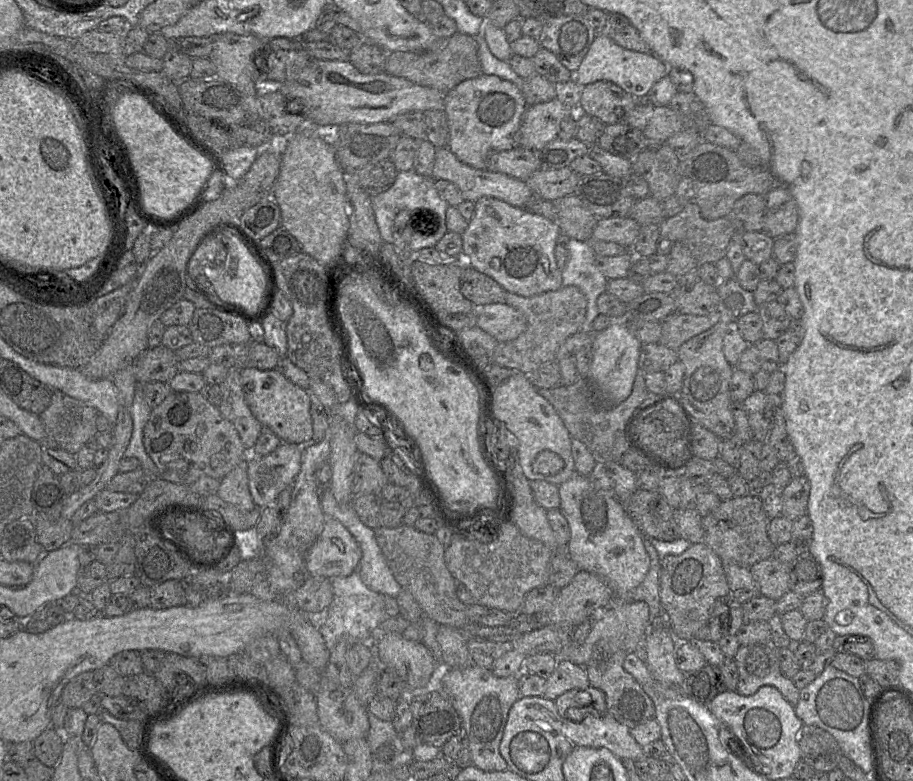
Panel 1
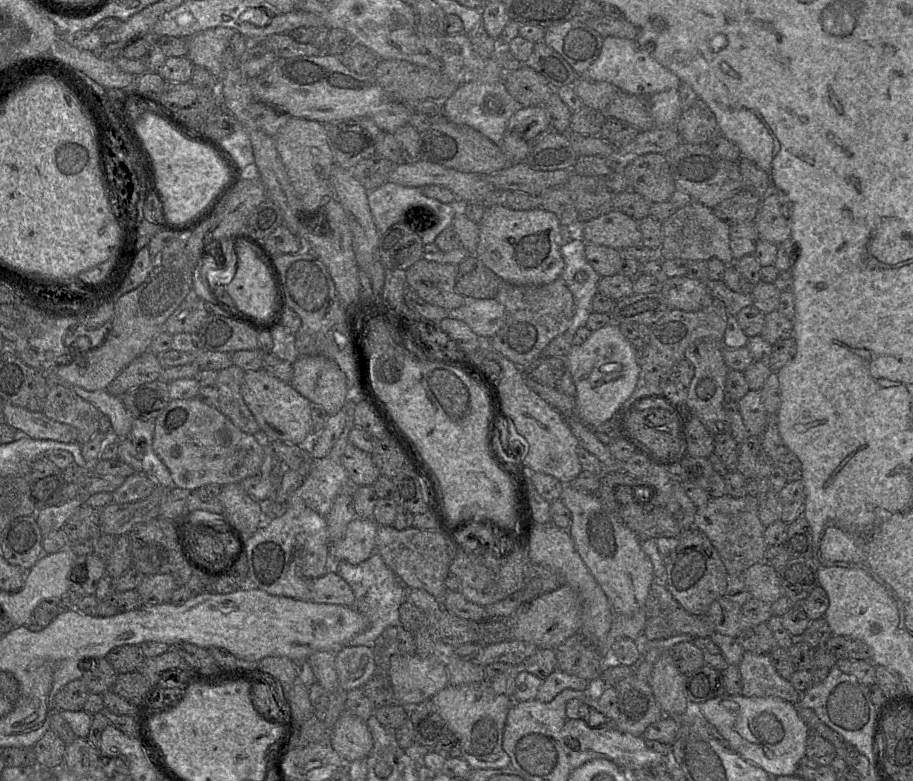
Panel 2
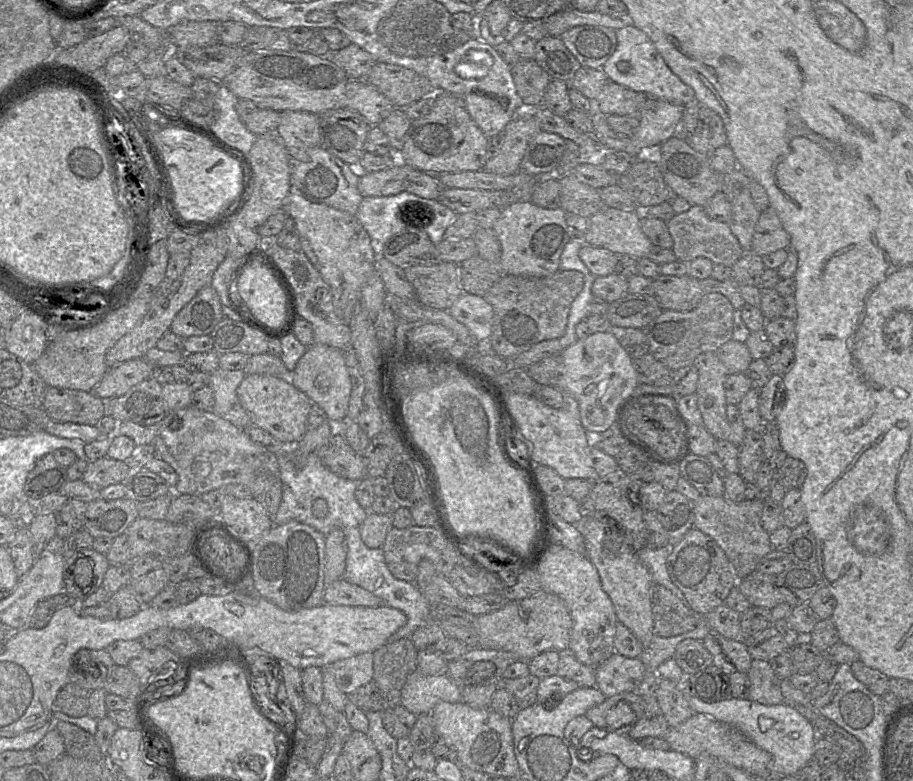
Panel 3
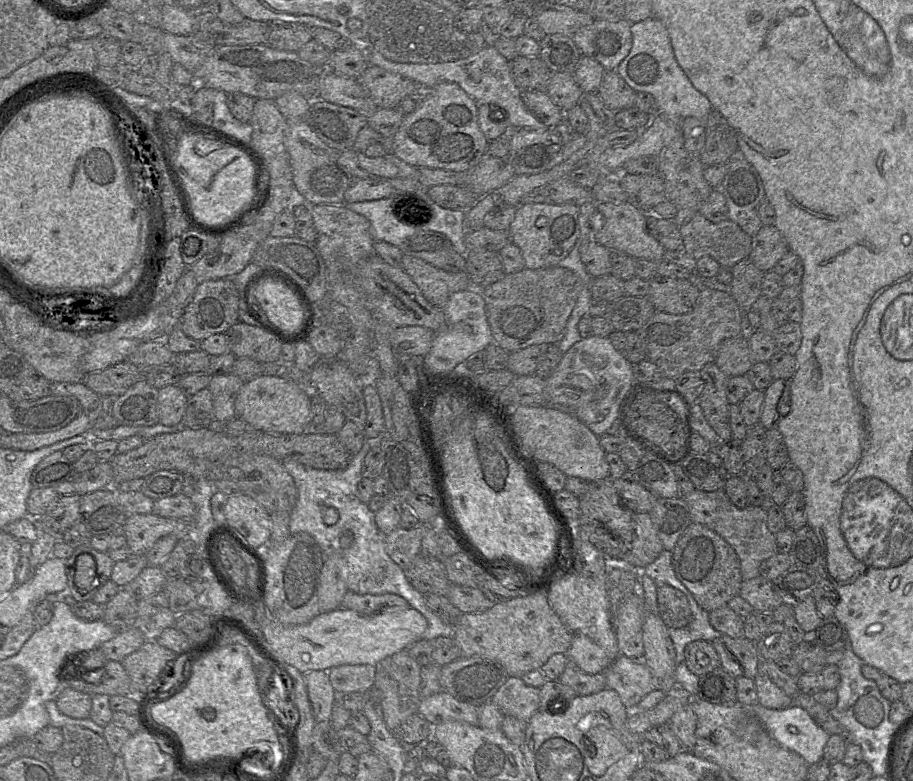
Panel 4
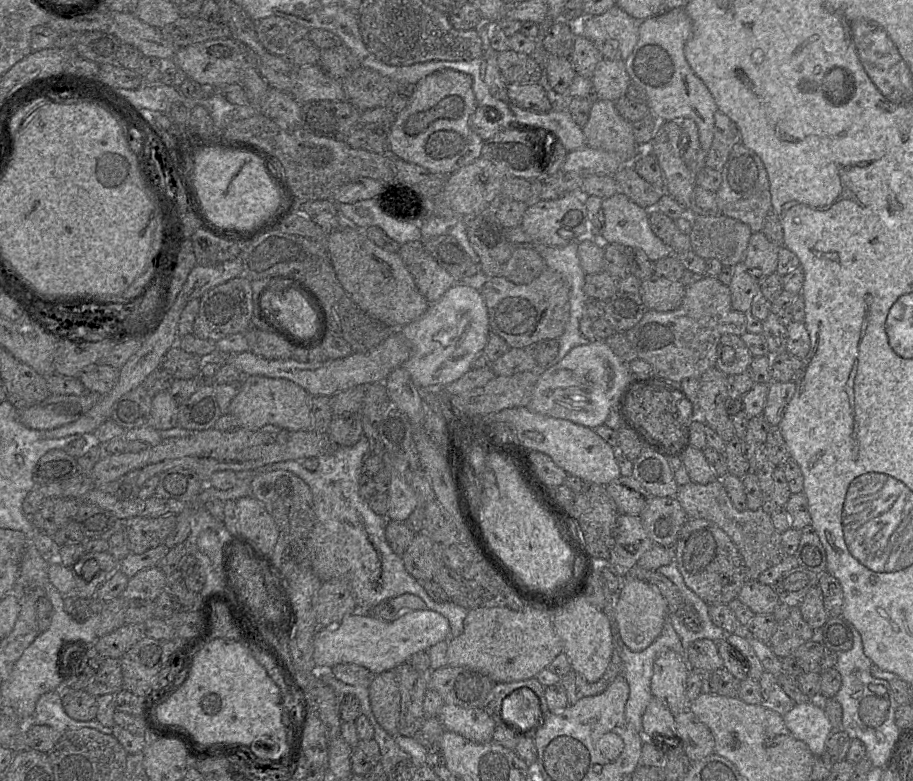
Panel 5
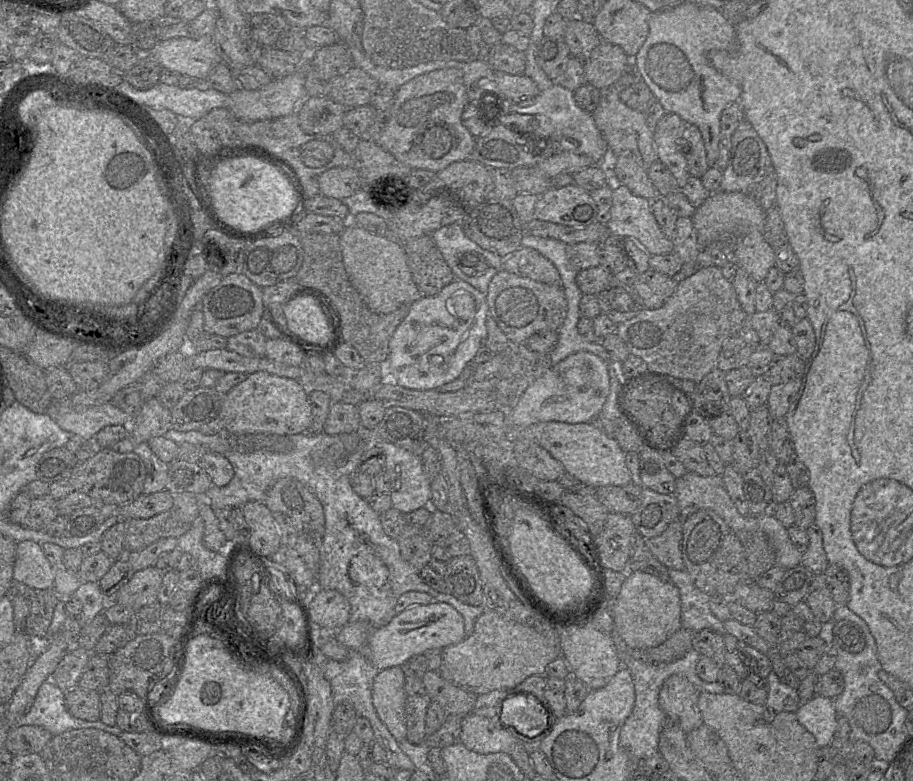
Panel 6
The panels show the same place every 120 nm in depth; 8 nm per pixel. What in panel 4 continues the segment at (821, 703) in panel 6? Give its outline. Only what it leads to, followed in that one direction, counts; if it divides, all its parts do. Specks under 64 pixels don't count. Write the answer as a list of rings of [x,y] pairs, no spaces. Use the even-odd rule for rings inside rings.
[[[759,703],[749,707],[762,721],[772,738],[782,747],[799,754],[809,764],[823,759],[830,736],[802,707],[792,704],[782,709],[768,709]]]

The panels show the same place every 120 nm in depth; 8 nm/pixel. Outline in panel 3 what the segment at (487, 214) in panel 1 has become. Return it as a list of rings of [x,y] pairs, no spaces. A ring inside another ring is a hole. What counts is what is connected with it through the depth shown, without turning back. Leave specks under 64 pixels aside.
[[[531,201],[513,203],[502,208],[492,230],[501,245],[499,269],[502,274],[546,277],[560,270],[560,258],[569,241],[566,212],[561,207],[547,209]]]

